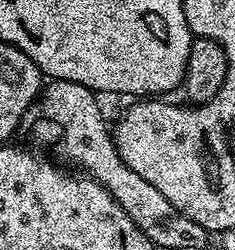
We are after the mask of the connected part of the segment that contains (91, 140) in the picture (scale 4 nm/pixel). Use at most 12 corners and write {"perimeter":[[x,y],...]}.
{"perimeter":[[48,81],[22,133],[110,192],[133,224],[190,227],[121,160],[96,91]]}

